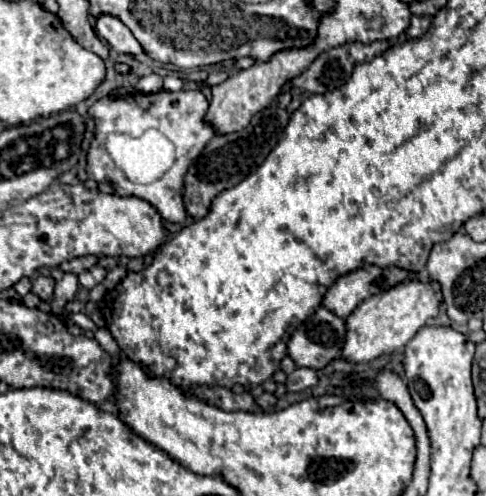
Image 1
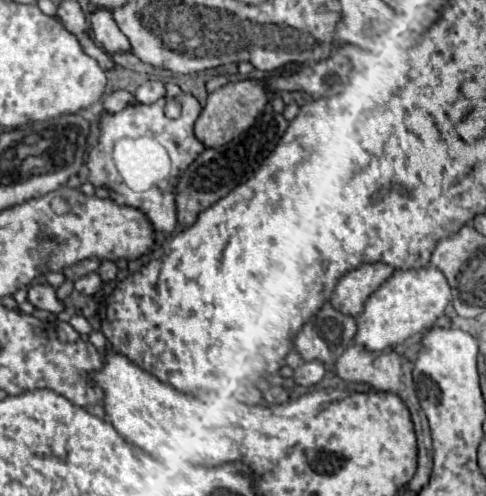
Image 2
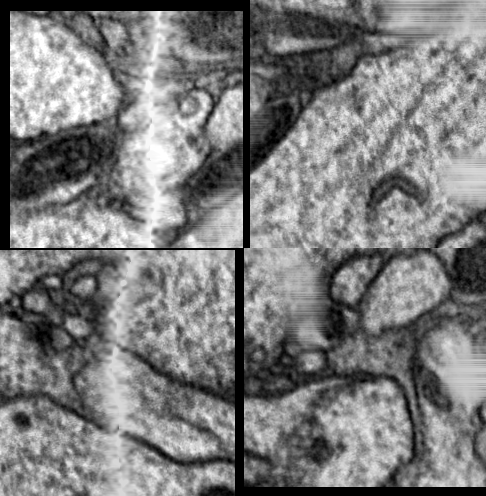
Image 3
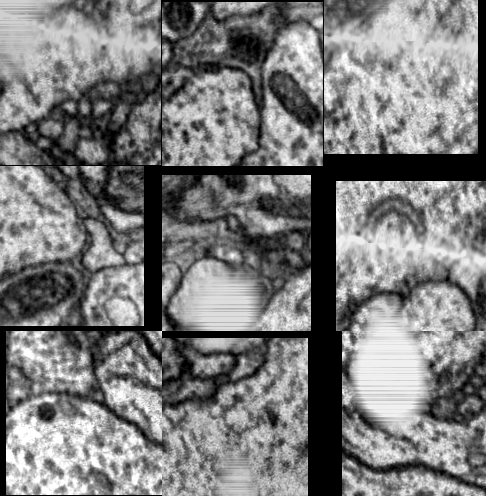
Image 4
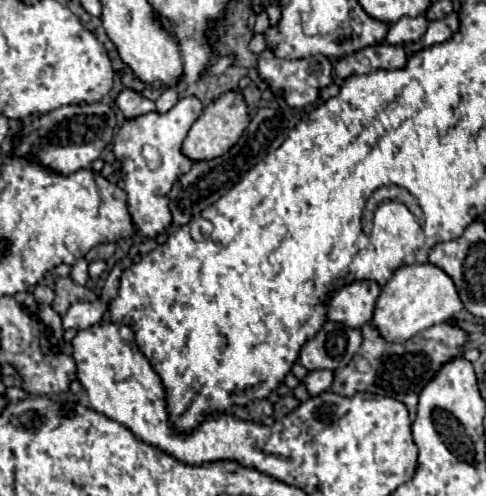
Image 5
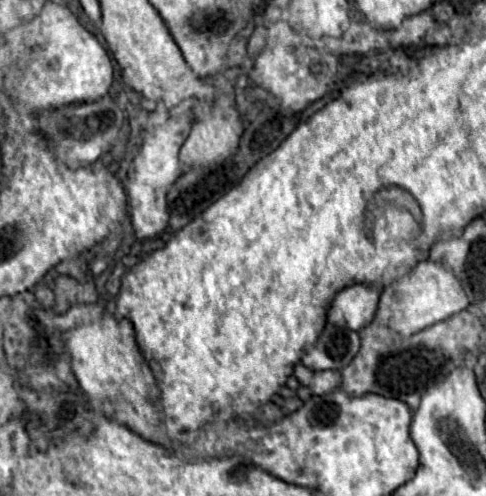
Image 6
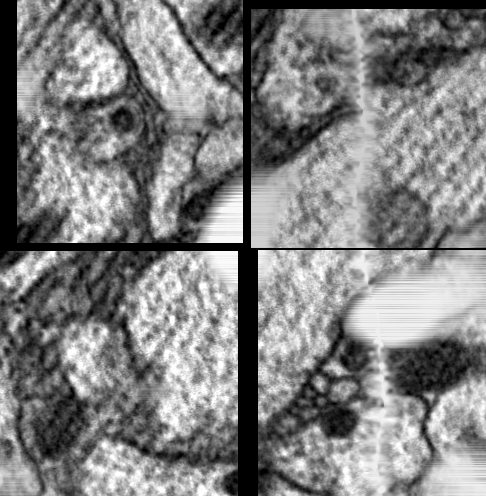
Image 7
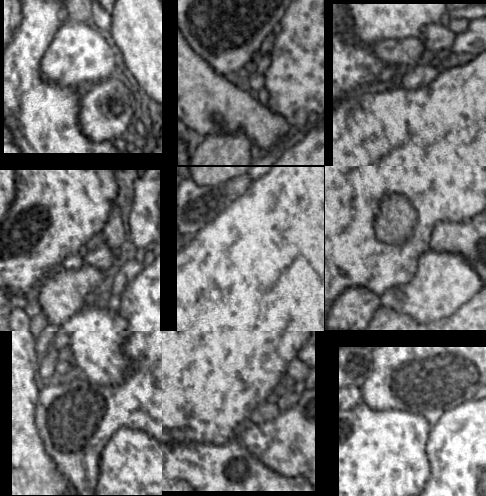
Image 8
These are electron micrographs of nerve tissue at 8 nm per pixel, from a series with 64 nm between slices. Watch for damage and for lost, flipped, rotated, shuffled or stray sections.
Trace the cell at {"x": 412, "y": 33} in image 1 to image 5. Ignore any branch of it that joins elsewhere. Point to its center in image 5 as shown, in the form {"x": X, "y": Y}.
{"x": 439, "y": 32}

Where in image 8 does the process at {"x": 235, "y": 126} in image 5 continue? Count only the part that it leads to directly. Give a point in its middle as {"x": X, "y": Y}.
{"x": 220, "y": 156}

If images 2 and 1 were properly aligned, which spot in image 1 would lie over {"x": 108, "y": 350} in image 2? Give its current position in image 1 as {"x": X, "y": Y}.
{"x": 112, "y": 344}

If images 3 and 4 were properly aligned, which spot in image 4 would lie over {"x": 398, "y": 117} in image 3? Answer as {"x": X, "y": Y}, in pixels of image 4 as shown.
{"x": 203, "y": 461}

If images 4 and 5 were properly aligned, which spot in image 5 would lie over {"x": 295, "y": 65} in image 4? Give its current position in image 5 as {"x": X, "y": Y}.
{"x": 449, "y": 393}

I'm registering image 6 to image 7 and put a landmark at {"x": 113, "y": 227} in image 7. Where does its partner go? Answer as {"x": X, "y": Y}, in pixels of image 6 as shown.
{"x": 96, "y": 226}

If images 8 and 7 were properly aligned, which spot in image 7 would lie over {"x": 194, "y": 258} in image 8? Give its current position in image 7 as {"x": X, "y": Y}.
{"x": 175, "y": 266}

